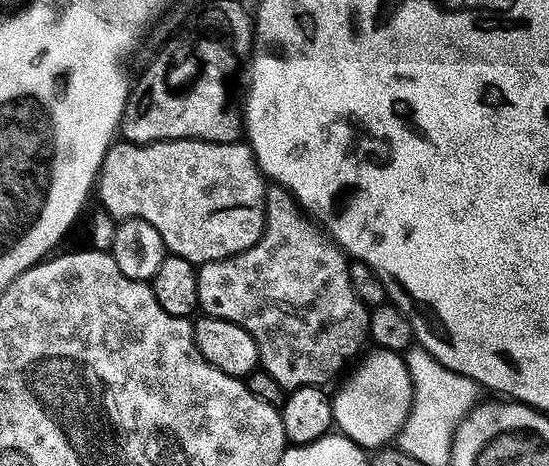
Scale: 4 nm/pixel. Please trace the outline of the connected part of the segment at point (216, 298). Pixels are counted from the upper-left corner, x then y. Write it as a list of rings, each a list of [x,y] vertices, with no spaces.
[[[272,184],[267,191],[267,214],[265,215],[261,239],[257,239],[257,243],[253,243],[253,247],[249,247],[237,255],[226,257],[225,259],[217,259],[216,261],[210,261],[209,263],[198,266],[197,299],[199,300],[199,309],[202,310],[206,316],[216,317],[217,319],[229,319],[229,323],[237,323],[237,327],[245,327],[245,331],[249,331],[249,335],[253,335],[253,339],[259,348],[259,364],[262,372],[267,372],[268,375],[283,388],[283,391],[300,389],[306,385],[326,386],[328,384],[326,381],[333,380],[334,377],[346,367],[347,360],[349,360],[350,357],[356,356],[355,358],[358,358],[360,356],[359,348],[365,343],[368,344],[369,341],[369,309],[366,304],[359,300],[358,295],[355,293],[355,287],[352,281],[352,266],[349,264],[347,254],[344,253],[330,237],[320,232],[320,230],[304,216],[299,206],[296,205],[294,197],[277,184]]]

